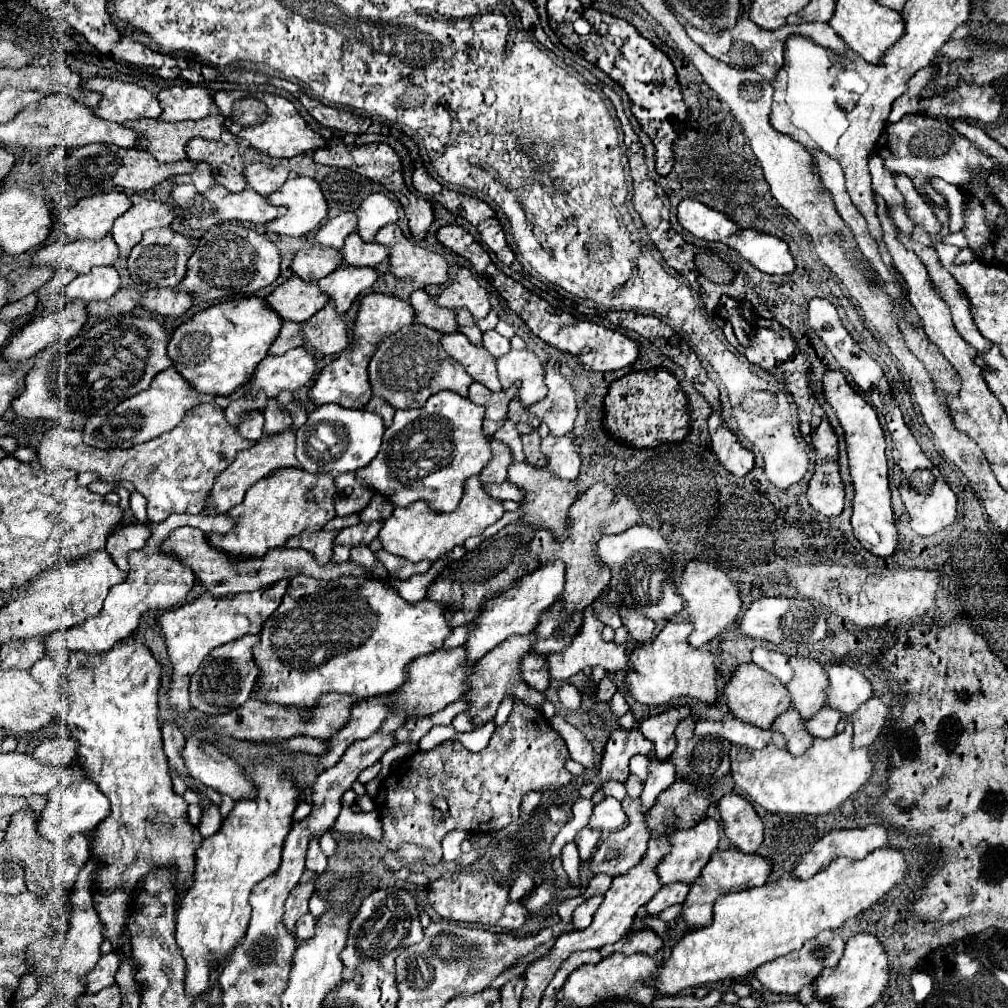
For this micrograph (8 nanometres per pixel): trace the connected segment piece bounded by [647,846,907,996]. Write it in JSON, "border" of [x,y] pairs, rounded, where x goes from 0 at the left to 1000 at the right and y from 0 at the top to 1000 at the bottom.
{"border":[[[876,839],[856,853],[830,851],[801,873],[779,867],[773,875],[719,887],[707,899],[707,915],[668,937],[666,950],[654,956],[652,966],[642,976],[650,978],[656,986],[668,988],[678,980],[717,970],[739,970],[769,948],[793,942],[797,935],[811,931],[816,923],[830,923],[838,913],[864,901],[898,869],[900,855],[896,845]]]}

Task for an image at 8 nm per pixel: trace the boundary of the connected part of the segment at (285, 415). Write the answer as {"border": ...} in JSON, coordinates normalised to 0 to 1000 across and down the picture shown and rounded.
{"border":[[[275,395],[265,397],[261,413],[263,413],[263,431],[273,431],[279,429],[283,423],[289,423],[289,411],[277,403]]]}

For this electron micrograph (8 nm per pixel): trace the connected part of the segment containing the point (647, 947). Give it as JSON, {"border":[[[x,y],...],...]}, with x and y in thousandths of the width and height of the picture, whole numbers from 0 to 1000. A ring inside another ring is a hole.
{"border":[[[640,921],[640,923],[634,923],[634,925],[626,927],[626,931],[622,931],[622,933],[614,933],[610,937],[598,938],[594,944],[596,944],[598,950],[604,948],[604,946],[608,946],[608,944],[618,944],[618,946],[628,946],[628,944],[650,946],[650,944],[656,942],[656,938],[658,938],[656,931],[648,923]]]}

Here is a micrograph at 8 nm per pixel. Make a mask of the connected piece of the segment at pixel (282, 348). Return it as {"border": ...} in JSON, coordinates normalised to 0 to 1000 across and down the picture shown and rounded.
{"border":[[[283,317],[281,325],[279,325],[279,333],[275,333],[275,339],[267,345],[267,351],[277,353],[277,351],[283,351],[285,347],[289,347],[293,343],[299,343],[301,333],[299,333],[297,327],[299,327],[299,321]]]}

